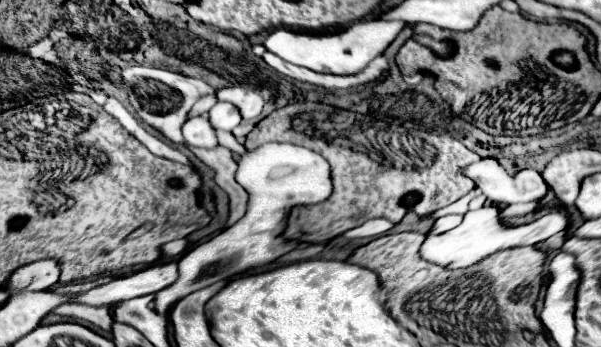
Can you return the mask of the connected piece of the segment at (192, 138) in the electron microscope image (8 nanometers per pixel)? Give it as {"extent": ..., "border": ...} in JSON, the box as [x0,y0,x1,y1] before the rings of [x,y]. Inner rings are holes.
{"extent":[182,116,218,148],"border":[[[194,116],[186,120],[182,134],[190,146],[196,146],[196,148],[216,148],[218,146],[216,130],[204,116]]]}

